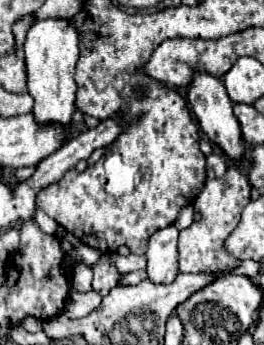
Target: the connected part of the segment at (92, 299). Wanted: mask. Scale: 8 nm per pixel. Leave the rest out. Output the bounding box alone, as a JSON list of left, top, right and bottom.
[65,291,101,319]

